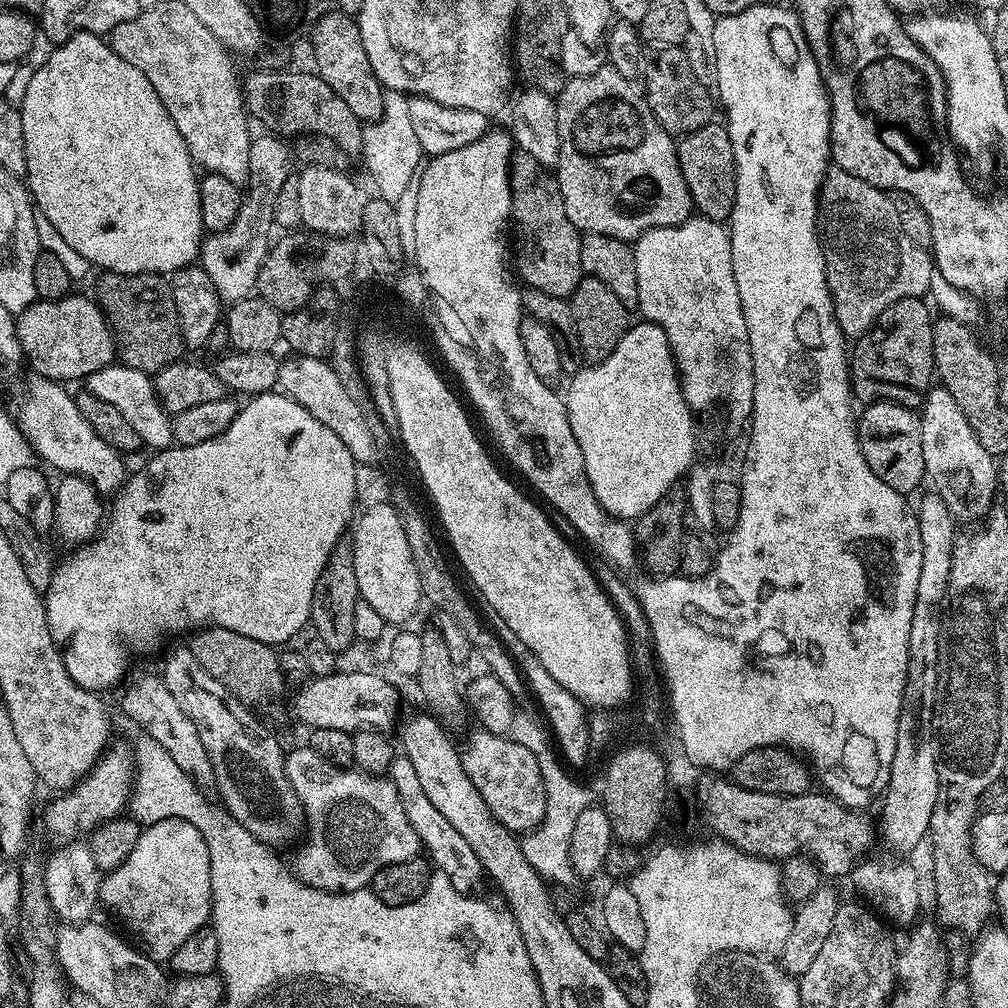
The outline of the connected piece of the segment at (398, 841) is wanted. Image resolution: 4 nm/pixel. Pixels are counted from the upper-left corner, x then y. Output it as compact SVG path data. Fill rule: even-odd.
M307 746L296 748L293 752L289 751L285 755L284 773L286 774L286 778L290 778L290 786L294 786L294 794L298 794L298 798L300 799L302 816L306 821L306 832L308 828L308 837L305 838L304 845L293 854L292 864L290 860L292 875L306 886L317 888L323 892L358 892L367 889L371 885L374 874L378 874L378 870L382 870L394 862L406 862L413 859L421 851L422 845L418 834L414 830L414 826L410 826L410 818L406 818L406 810L402 806L398 790L392 785L391 780L381 778L376 774L359 771L355 767L339 768L334 762L326 762L326 758L322 758L322 754L318 754L313 748Z

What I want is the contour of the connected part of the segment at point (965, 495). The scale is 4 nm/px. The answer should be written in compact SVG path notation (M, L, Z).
M942 386L929 388L918 415L922 426L924 474L936 483L935 495L942 498L957 521L975 521L987 516L994 504L992 499L998 496L998 464L986 446L978 442L974 430L970 430L970 422L958 410L958 402L954 402L950 390Z

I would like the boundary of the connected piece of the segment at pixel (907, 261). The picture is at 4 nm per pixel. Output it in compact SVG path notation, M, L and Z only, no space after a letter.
M829 167L820 183L818 231L820 247L824 250L826 282L832 291L836 321L845 337L865 336L873 322L882 314L882 310L886 310L886 306L894 306L894 302L902 298L924 298L929 295L928 287L934 271L934 261L925 249L914 246L914 242L906 238L898 222L898 214L894 214L890 195L885 189L876 188L870 182L841 168Z

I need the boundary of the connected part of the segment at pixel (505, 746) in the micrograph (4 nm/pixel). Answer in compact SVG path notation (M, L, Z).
M475 730L468 736L464 748L459 749L460 761L478 794L490 806L494 818L512 832L527 834L544 820L546 798L540 763L526 746L508 736L495 736L483 730Z

